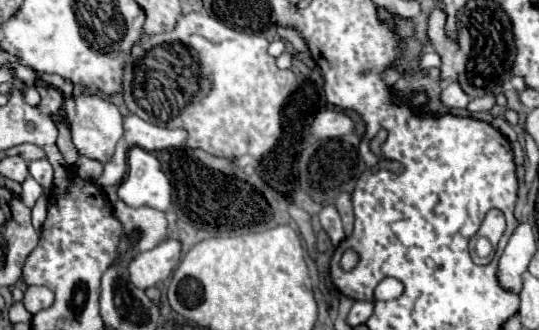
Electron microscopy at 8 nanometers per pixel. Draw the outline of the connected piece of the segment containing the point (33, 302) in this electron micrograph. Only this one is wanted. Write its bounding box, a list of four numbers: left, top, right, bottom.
[23,286,53,314]

